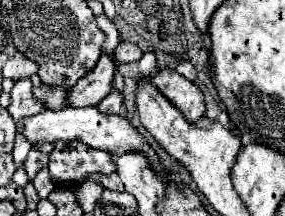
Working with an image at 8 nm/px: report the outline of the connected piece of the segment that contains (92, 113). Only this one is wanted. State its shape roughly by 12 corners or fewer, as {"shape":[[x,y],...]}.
{"shape":[[97,107],[41,111],[23,123],[35,145],[81,139],[93,149],[141,153],[175,185],[157,153],[121,115]]}

